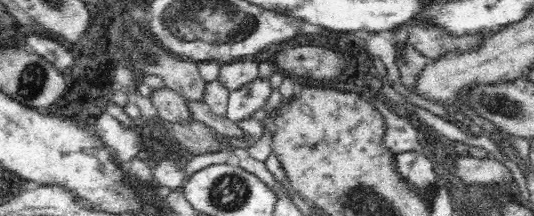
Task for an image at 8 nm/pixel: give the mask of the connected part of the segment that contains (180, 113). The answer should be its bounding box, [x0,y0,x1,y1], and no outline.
[150,87,193,123]

